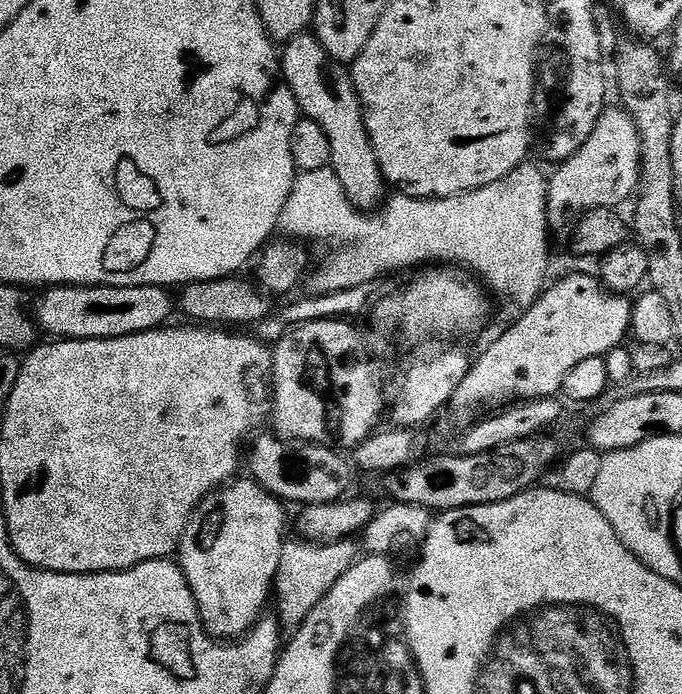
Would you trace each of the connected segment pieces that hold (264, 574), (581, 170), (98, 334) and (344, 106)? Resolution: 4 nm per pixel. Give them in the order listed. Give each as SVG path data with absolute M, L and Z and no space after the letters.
M251 478L233 479L231 482L224 485L223 488L216 489L215 492L209 494L193 512L192 517L188 519L188 524L184 528L184 533L180 535L180 546L178 549L178 563L180 568L184 571L186 582L190 586L190 590L196 599L196 605L200 611L200 621L204 624L204 629L208 631L209 636L215 638L220 642L232 642L237 638L243 638L255 628L256 624L265 615L264 607L269 607L270 597L274 592L274 581L278 574L278 562L282 558L282 546L286 539L284 533L284 508L285 505L277 500L275 496L266 491L262 485L256 483Z
M605 107L603 114L598 118L594 126L594 134L586 138L582 150L574 154L563 164L555 165L548 181L548 227L553 233L571 233L576 225L588 215L589 212L599 208L619 209L619 204L624 204L637 195L640 186L640 155L642 154L642 142L640 131L634 122L634 118L623 107Z
M52 286L36 304L34 320L41 333L49 332L49 337L61 340L105 340L122 338L139 332L149 332L163 328L169 323L174 312L174 296L168 288L158 286L130 286L129 288L85 288L83 286Z
M311 31L298 34L283 45L280 69L284 71L284 81L290 86L301 113L318 122L330 141L330 167L334 174L338 174L346 198L350 198L352 205L360 211L375 213L385 203L386 181L380 173L380 163L364 125L364 110L349 69L335 60Z

